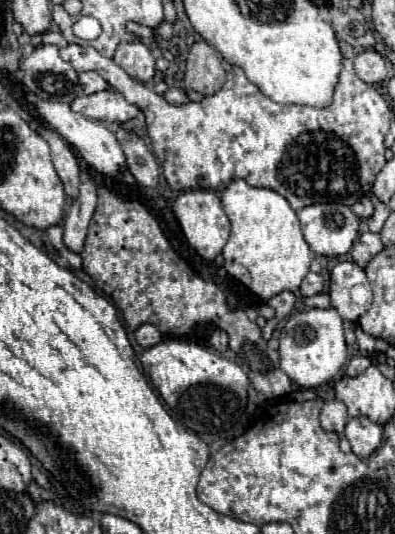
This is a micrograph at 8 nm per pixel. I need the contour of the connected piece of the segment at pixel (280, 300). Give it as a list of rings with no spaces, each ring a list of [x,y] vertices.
[[[283,291],[283,293],[279,293],[279,295],[275,295],[275,297],[271,297],[271,299],[267,301],[267,305],[271,305],[271,307],[275,309],[275,317],[267,321],[267,325],[269,325],[271,331],[273,331],[273,327],[275,327],[285,315],[291,313],[295,301],[297,301],[297,293],[293,293],[293,291]]]

